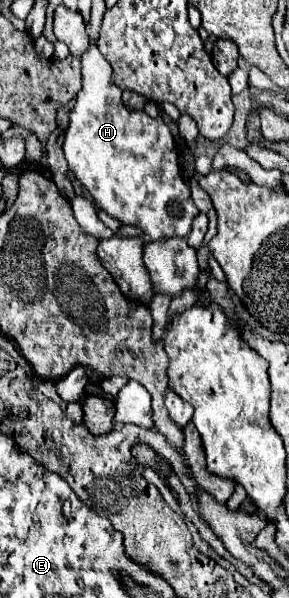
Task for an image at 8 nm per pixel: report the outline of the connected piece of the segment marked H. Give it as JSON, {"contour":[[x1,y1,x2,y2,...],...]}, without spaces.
{"contour":[[90,45,88,55,82,57,84,87,76,97,76,105,70,111,70,123,64,133,64,155,72,175,88,189,96,207,106,211,110,217,120,219,124,225,140,227,152,241,168,237,186,237,190,233,192,219,198,209,190,197,190,187,184,183,178,167,178,151,174,137,162,117,152,119,144,111,128,109,122,101,122,89,112,81,112,67]]}

